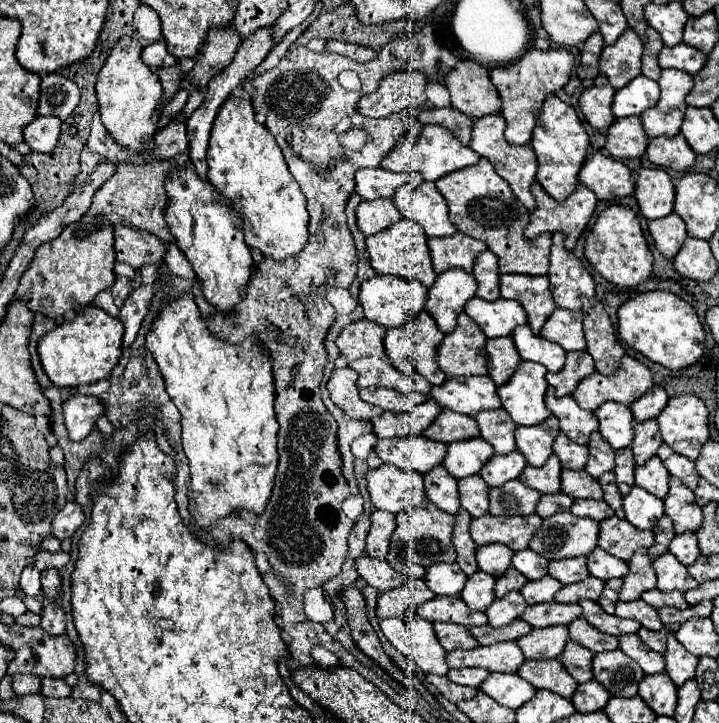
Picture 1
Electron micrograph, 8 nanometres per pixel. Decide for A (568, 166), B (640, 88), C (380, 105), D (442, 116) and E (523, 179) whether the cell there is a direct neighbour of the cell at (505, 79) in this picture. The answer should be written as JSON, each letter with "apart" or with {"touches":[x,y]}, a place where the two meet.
{"A":{"touches":[539,116]},"B":"apart","C":"apart","D":"apart","E":{"touches":[505,136]}}

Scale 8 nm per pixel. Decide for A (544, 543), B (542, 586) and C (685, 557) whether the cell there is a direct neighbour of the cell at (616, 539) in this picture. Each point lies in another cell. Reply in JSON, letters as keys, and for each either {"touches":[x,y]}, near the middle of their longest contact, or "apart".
{"A":{"touches":[599,535]},"B":"apart","C":"apart"}

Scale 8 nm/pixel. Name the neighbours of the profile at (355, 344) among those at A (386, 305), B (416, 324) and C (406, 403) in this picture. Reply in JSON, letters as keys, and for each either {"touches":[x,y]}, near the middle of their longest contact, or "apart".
{"A":{"touches":[375,322]},"B":{"touches":[400,369]},"C":{"touches":[394,389]}}

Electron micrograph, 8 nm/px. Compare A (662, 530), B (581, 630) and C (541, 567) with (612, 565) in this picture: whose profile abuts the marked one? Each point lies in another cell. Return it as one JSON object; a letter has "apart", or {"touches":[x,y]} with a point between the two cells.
{"A":"apart","B":"apart","C":"apart"}

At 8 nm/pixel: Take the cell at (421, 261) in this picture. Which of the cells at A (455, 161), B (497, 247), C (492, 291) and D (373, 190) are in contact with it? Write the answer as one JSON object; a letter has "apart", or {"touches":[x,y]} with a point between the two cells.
{"A":"apart","B":"apart","C":"apart","D":"apart"}

